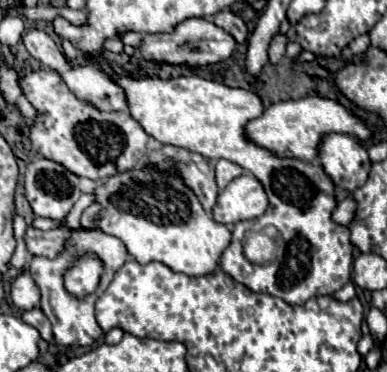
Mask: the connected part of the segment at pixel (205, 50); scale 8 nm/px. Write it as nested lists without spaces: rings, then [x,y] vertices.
[[[188,18],[180,22],[174,32],[168,34],[148,34],[144,36],[142,46],[138,46],[138,52],[132,56],[132,62],[138,62],[140,58],[154,60],[154,62],[168,62],[168,64],[186,64],[186,66],[208,66],[216,64],[220,60],[226,60],[232,50],[236,48],[236,40],[226,34],[220,28],[210,28],[210,22],[204,18]]]

